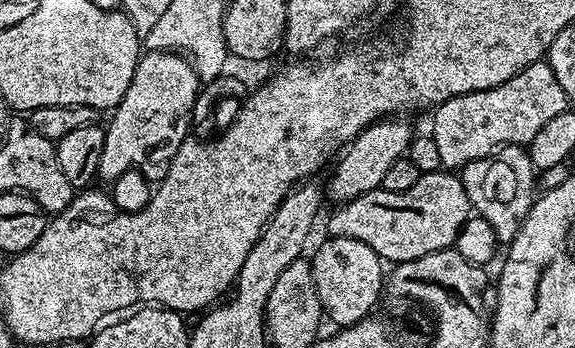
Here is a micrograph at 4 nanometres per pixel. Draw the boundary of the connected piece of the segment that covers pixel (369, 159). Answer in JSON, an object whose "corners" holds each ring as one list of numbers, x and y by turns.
{"corners":[[410,119,378,120,376,124,370,124,360,136,355,137,350,144,346,145,345,151,334,161,335,169,332,170,331,177,327,180,327,188,325,184,326,199,335,200,336,205,341,205,346,200,352,200,361,194,371,192,374,188,381,188,389,166,393,166,393,162,404,159,408,155,413,131,411,132,411,124,407,120]]}

